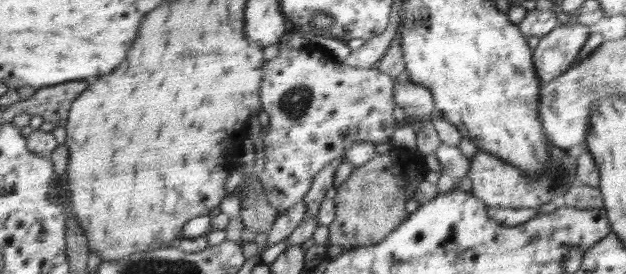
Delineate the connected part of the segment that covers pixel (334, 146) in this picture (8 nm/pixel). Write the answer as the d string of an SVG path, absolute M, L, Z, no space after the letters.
M287 35L283 36L278 42L279 54L276 58L269 60L267 66L264 67L263 82L261 82L261 100L264 105L265 112L269 114L268 131L265 133L263 140L265 165L262 173L259 176L263 190L266 192L269 204L277 210L278 215L283 215L288 208L294 204L303 201L306 192L310 189L313 182L313 177L330 162L337 160L345 150L357 142L374 142L375 145L389 143L391 136L396 131L396 120L393 116L393 109L396 107L396 102L393 100L393 87L396 86L389 75L383 74L376 67L357 68L347 66L346 64L335 62L333 58L324 56L319 51L309 51L307 48L294 49L287 42Z

